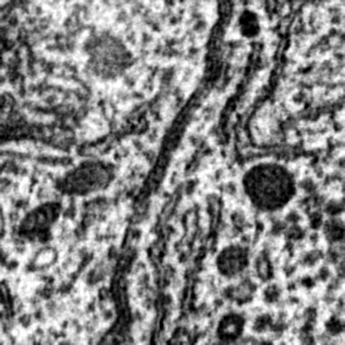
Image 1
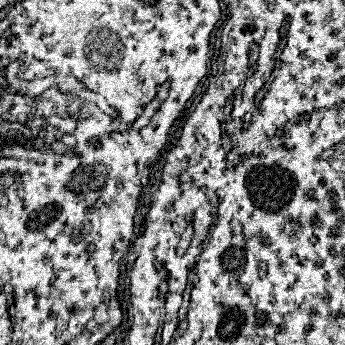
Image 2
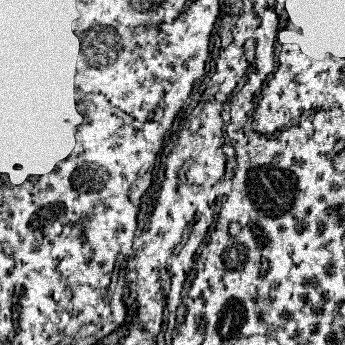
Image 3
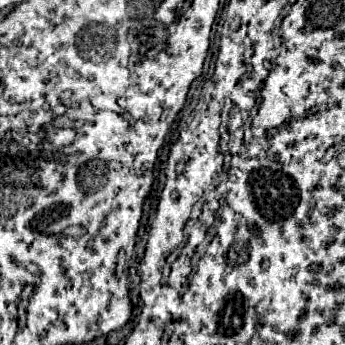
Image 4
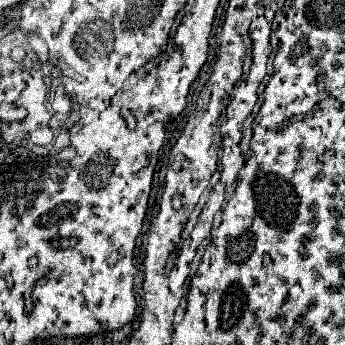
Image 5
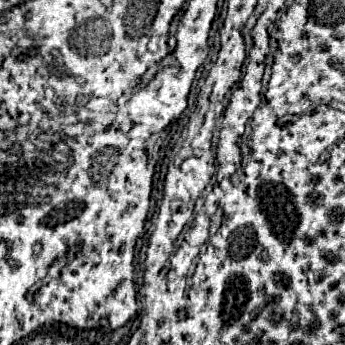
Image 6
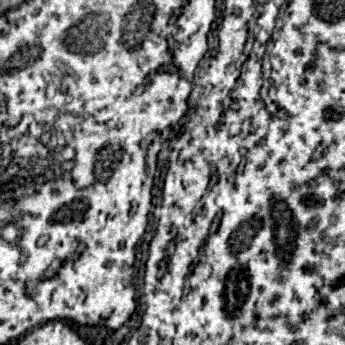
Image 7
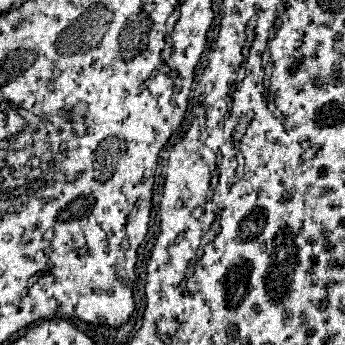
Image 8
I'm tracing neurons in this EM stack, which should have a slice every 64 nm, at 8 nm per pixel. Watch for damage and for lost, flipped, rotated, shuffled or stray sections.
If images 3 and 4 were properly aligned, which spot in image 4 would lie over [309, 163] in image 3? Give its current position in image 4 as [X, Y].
[309, 163]

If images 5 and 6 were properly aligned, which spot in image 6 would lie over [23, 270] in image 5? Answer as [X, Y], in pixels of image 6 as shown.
[23, 270]

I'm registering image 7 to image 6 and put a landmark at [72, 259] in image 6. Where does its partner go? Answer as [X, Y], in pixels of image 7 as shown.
[72, 259]

